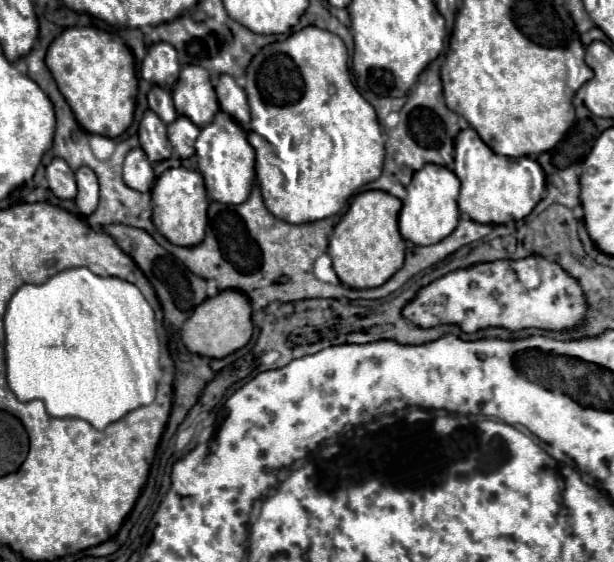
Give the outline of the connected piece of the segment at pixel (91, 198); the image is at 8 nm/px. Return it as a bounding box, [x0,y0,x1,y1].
[76,167,98,217]

